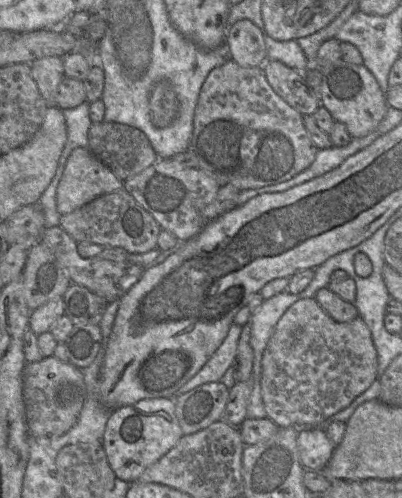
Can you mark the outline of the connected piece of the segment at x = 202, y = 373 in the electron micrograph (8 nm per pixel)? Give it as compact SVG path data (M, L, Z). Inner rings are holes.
M233 323L220 347L212 354L201 370L179 389L175 397L200 385L219 382L234 363L241 331L242 327Z

